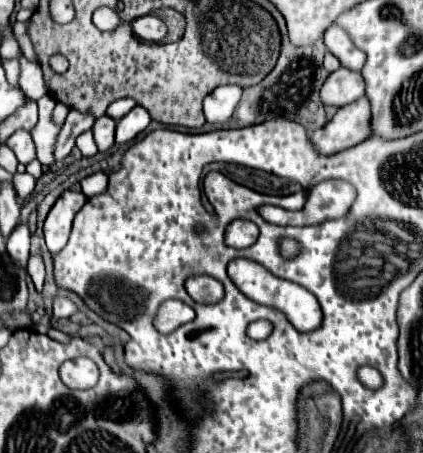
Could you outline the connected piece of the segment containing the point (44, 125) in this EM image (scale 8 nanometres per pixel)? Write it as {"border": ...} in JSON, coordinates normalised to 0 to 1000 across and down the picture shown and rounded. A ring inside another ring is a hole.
{"border":[[[102,212],[87,230],[92,230],[92,269],[73,283],[73,300],[87,322],[92,358],[106,366],[121,366],[125,362],[125,318],[130,318],[130,305],[144,283],[121,269],[121,247],[130,238],[125,216]]]}

